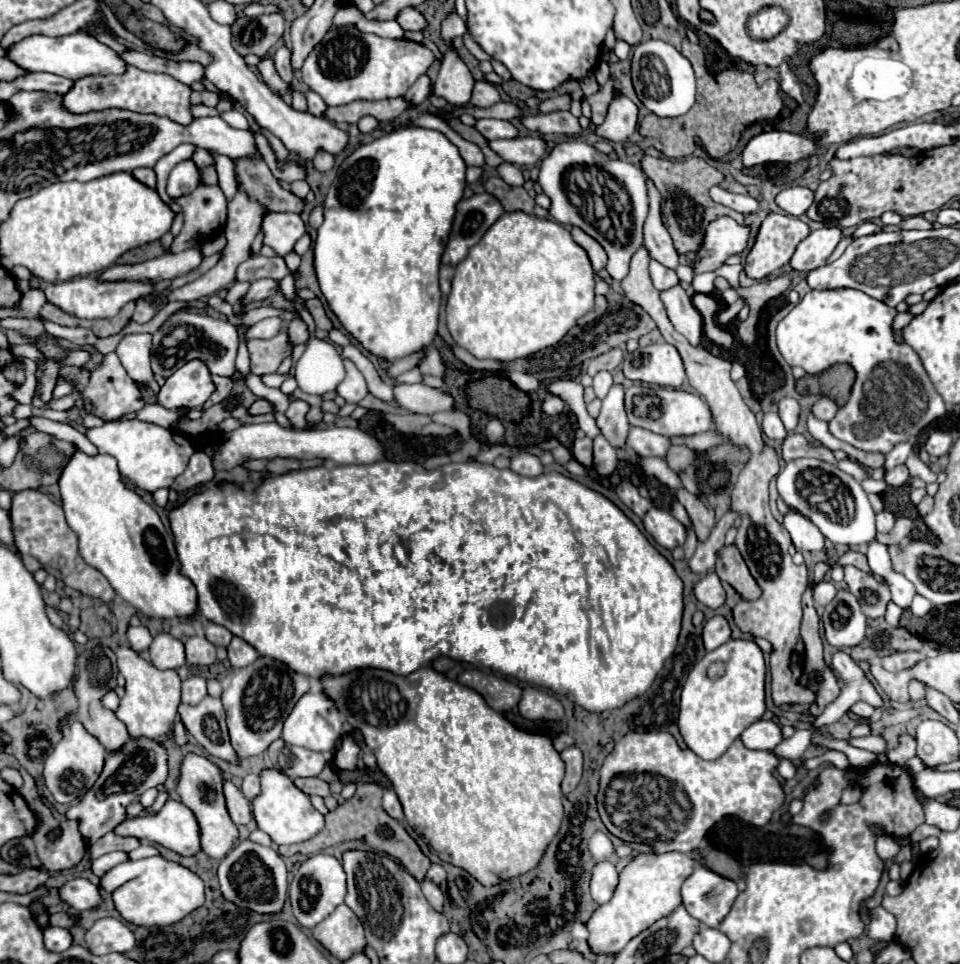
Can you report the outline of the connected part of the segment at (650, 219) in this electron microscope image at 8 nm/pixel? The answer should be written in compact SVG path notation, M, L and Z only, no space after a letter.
M647 180L647 188L649 188L651 208L649 208L649 216L645 220L645 228L643 228L645 248L649 250L651 258L661 262L663 266L677 268L679 266L679 256L673 248L673 242L671 242L671 236L669 236L667 228L661 222L661 194L653 186L651 180Z

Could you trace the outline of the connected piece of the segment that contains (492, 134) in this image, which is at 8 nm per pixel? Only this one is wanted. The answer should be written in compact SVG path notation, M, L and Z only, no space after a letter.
M483 118L483 120L477 120L475 128L487 138L487 140L497 140L497 138L505 138L505 140L511 140L517 136L517 128L507 122L507 120L491 120L491 118Z

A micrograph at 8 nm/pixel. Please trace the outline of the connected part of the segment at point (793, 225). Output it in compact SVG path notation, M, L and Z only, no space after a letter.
M771 212L757 234L755 246L745 260L745 272L749 278L765 278L771 272L785 266L797 244L809 236L809 226L797 216Z

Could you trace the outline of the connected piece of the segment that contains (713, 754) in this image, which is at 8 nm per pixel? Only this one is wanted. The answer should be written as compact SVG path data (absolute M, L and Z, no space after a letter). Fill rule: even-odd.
M729 640L713 652L707 652L703 660L699 660L689 674L689 680L683 686L681 694L681 710L679 710L679 730L687 742L687 746L701 756L703 760L719 758L731 744L741 736L741 732L753 722L761 720L765 712L765 660L761 648L753 640ZM719 662L721 674L717 678L709 676L709 666Z

